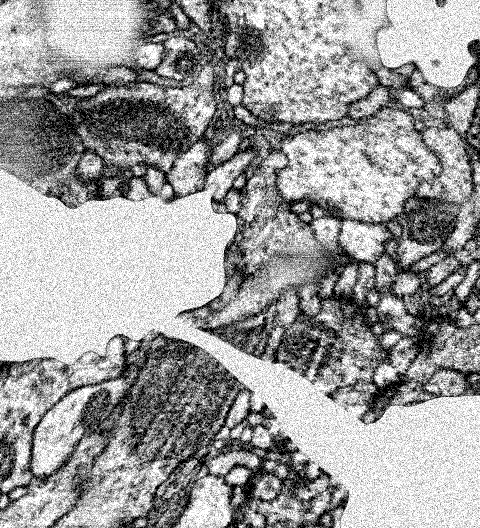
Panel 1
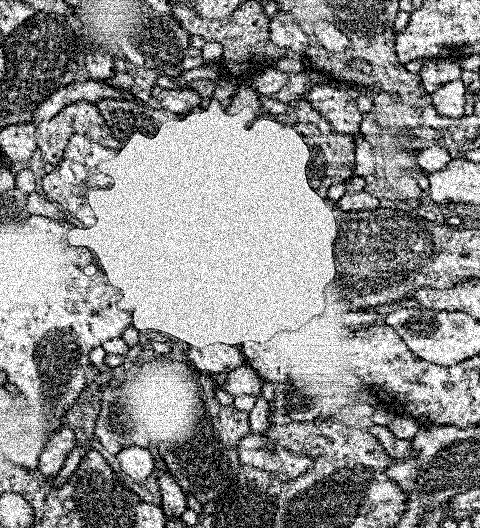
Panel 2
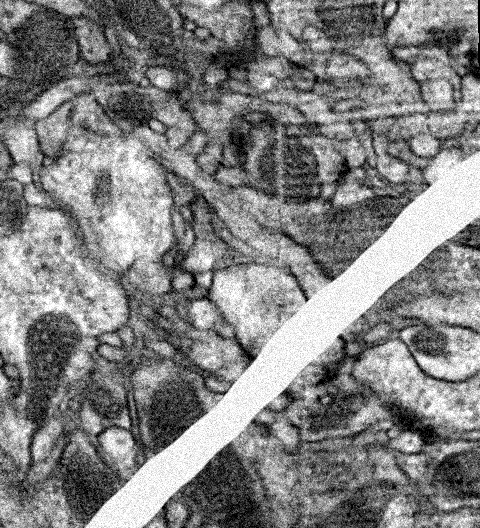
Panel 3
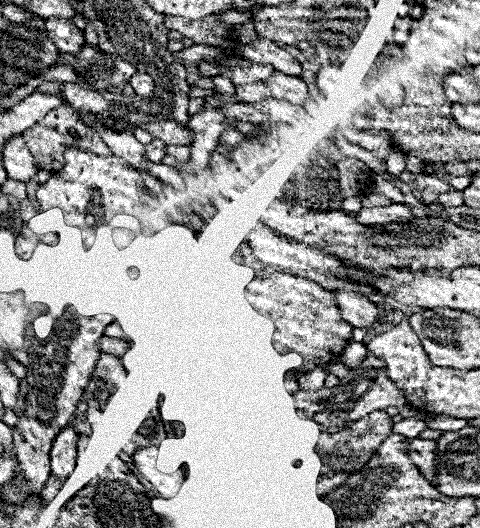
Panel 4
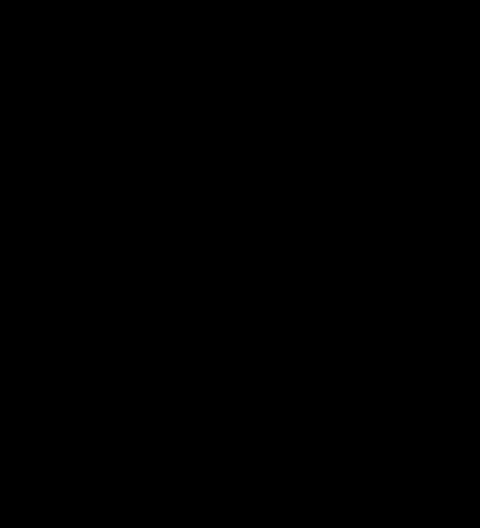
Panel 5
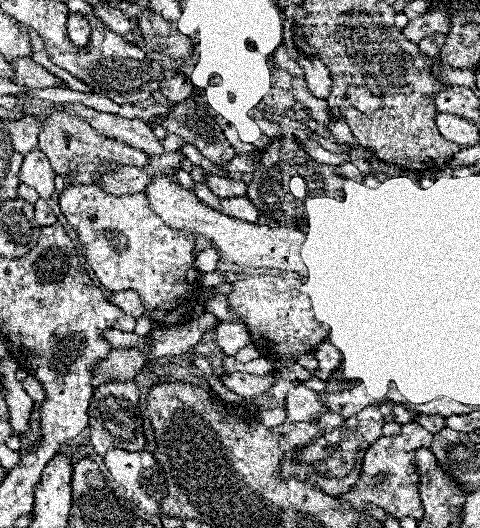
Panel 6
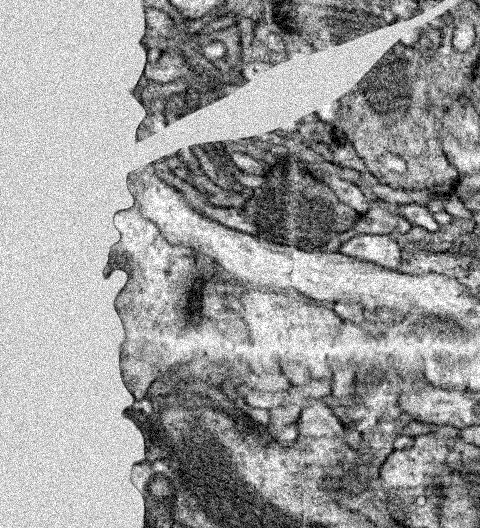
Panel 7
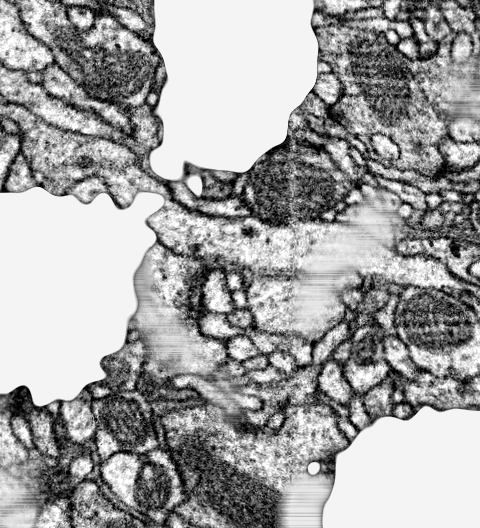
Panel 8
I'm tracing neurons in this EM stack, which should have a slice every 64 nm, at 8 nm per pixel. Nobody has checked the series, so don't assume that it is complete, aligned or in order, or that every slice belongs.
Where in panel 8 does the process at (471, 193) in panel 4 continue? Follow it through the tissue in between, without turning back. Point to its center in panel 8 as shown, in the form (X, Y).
(433, 220)

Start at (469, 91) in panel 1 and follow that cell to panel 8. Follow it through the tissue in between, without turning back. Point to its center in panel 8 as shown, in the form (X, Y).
(20, 186)

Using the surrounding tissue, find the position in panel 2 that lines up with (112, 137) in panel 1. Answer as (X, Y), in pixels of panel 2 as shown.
(215, 444)

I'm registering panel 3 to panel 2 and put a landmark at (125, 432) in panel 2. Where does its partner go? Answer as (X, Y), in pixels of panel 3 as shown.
(110, 414)

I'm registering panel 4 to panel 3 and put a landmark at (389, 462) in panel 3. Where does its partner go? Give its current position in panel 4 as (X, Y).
(391, 446)

